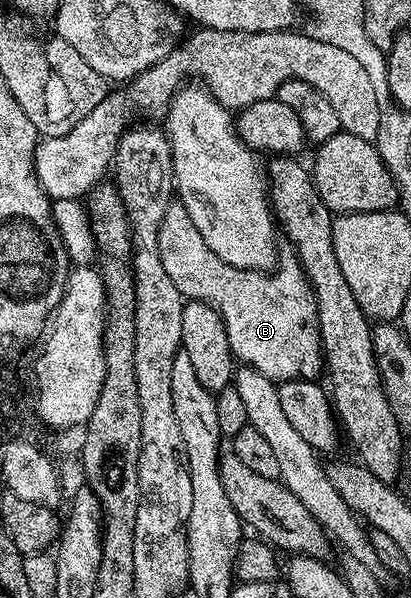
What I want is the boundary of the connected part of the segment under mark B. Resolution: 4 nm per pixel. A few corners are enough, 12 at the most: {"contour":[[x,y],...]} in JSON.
{"contour":[[181,203],[158,225],[183,298],[275,383],[323,372],[314,290],[293,252],[232,267]]}

